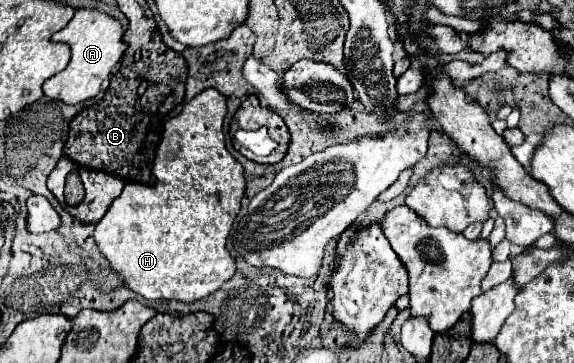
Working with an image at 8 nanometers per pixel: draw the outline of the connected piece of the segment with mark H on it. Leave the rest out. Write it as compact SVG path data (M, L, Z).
M205 89L203 93L193 97L177 117L173 117L165 123L163 137L161 137L161 143L157 147L155 161L153 161L153 183L127 183L123 187L123 193L111 203L105 217L95 227L93 237L99 245L99 251L109 259L111 267L121 273L121 279L125 281L125 285L129 285L131 291L143 295L145 299L153 299L153 301L157 301L157 299L177 299L177 301L191 303L191 301L197 301L197 299L203 299L203 297L209 297L211 293L215 293L225 281L229 281L233 277L233 273L237 269L235 267L235 257L227 251L227 237L229 237L233 221L235 221L235 217L241 209L241 199L245 197L245 175L243 175L241 163L237 163L233 159L233 155L225 149L225 135L223 135L225 115L227 115L227 103L225 103L225 97L217 89Z

